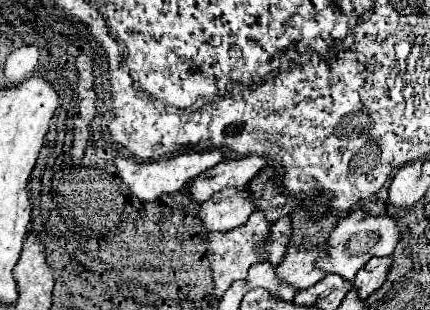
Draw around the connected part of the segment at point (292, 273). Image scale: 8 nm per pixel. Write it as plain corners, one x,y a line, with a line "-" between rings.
286,247
286,255
276,265
276,275
282,281
288,281
288,285
296,289
308,289
314,283
318,283
324,277
324,271
314,267
314,261
322,257
326,251
324,247
314,247
308,251
300,251
296,247

